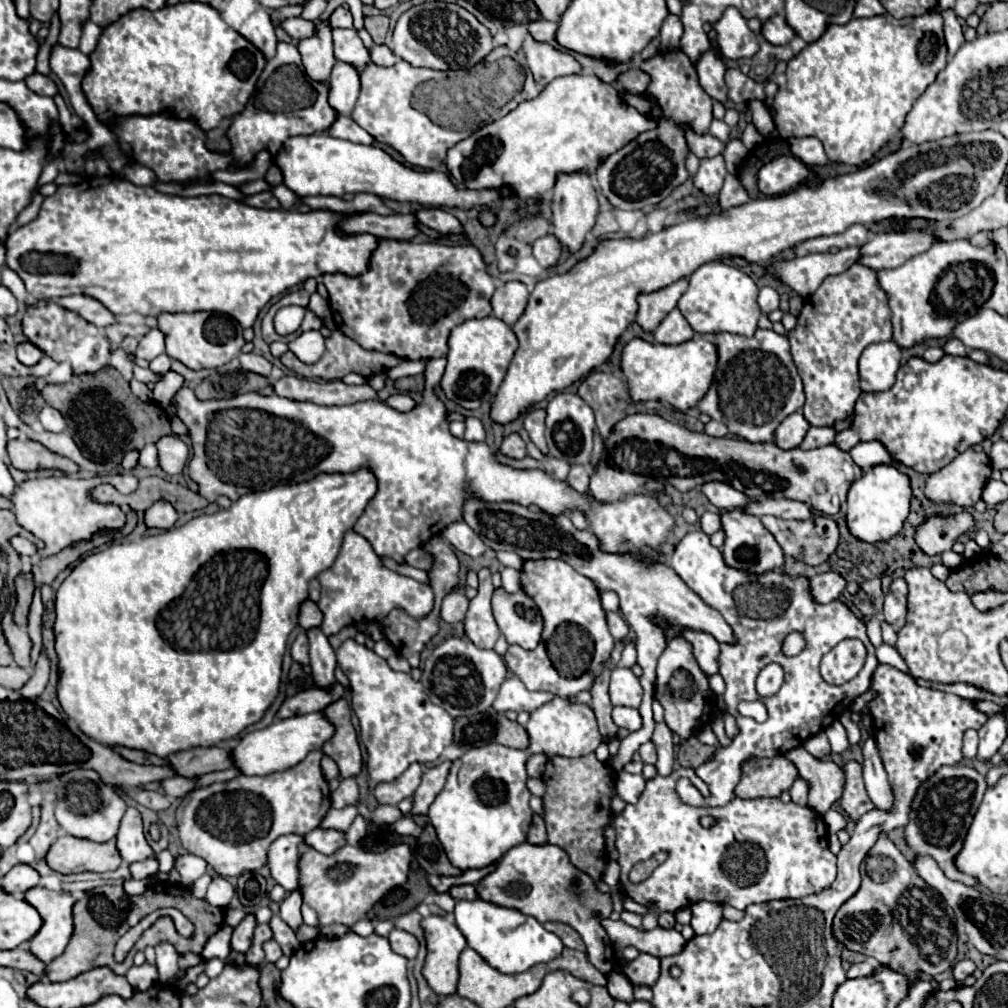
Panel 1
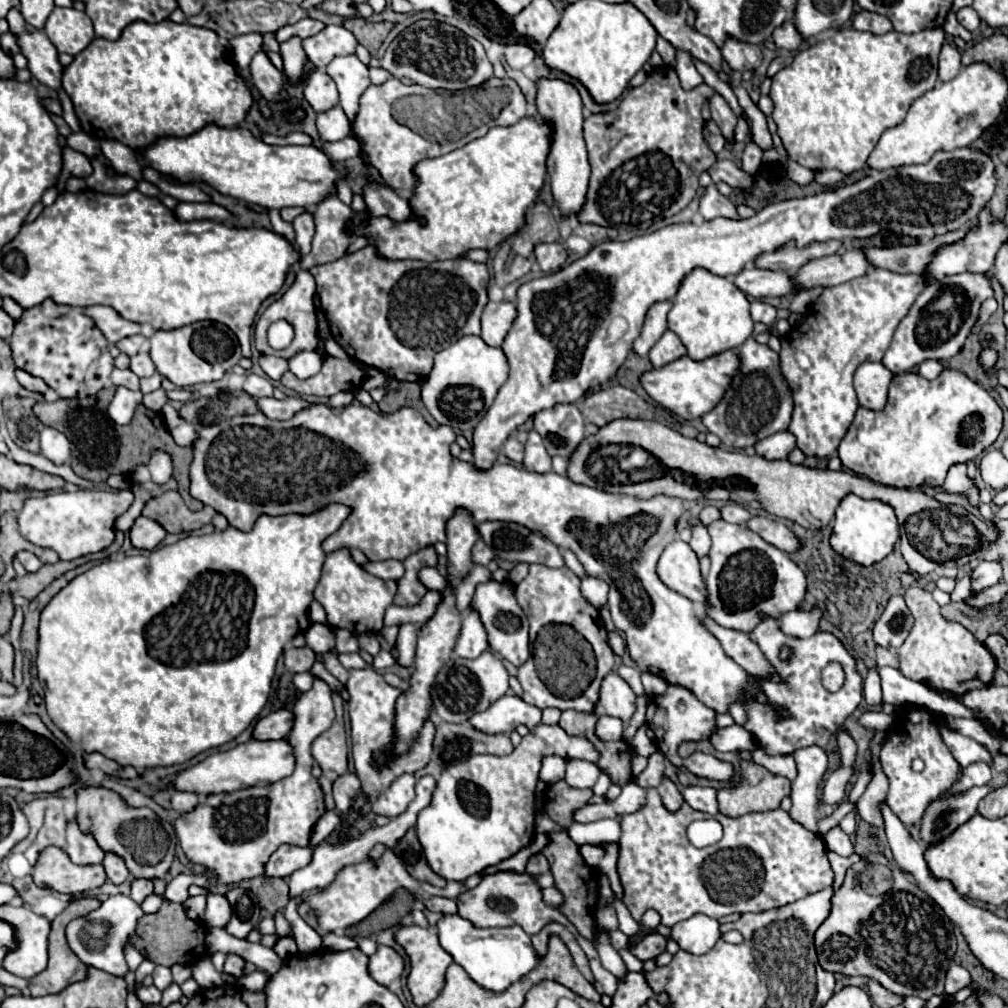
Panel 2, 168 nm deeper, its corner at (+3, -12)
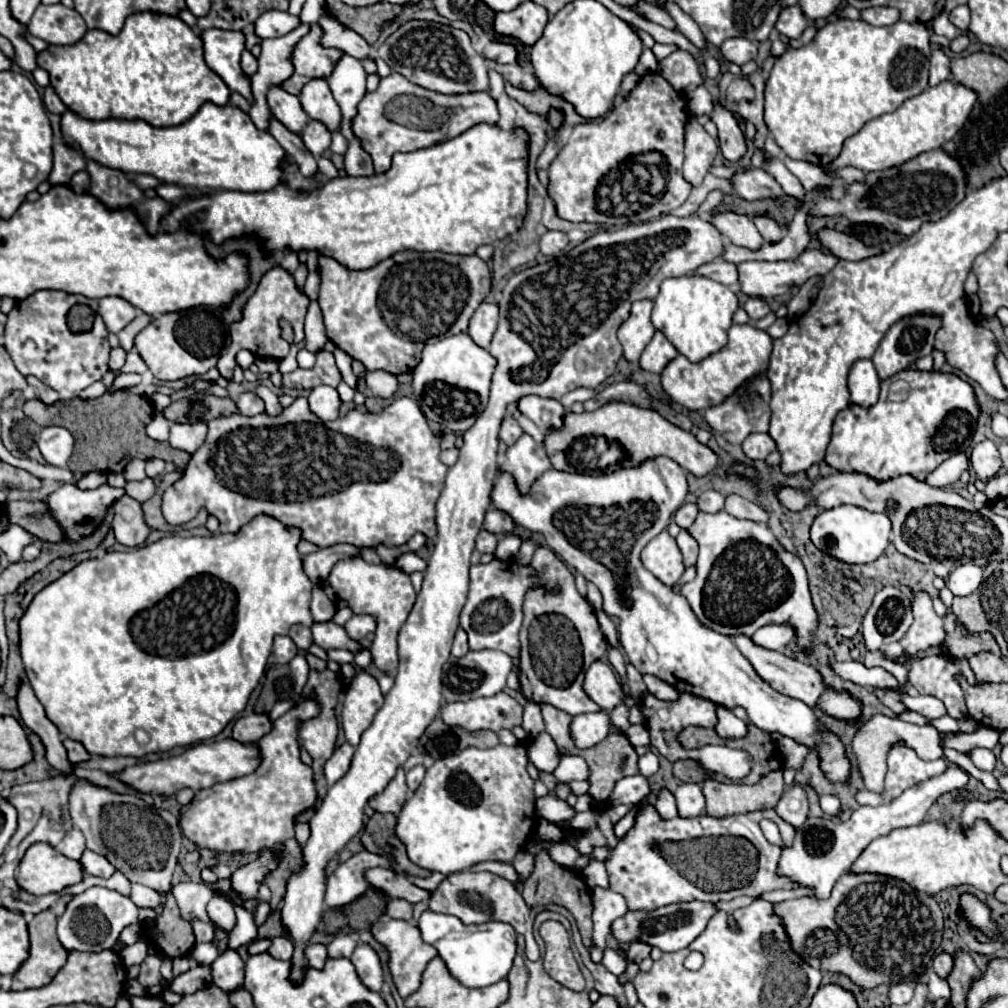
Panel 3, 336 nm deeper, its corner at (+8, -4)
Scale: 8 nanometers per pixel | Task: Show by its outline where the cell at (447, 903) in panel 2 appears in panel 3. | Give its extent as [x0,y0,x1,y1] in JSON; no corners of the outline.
[364,867,430,903]

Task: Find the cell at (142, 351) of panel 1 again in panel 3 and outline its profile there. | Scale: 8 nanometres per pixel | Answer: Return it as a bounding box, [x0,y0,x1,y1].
[120,349,148,373]

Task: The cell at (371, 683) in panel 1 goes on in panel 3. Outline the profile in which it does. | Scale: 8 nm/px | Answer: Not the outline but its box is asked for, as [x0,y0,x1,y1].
[342,671,382,747]

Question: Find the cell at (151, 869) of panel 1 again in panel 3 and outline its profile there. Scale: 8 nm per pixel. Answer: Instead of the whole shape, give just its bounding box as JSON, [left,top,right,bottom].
[130,883,162,909]

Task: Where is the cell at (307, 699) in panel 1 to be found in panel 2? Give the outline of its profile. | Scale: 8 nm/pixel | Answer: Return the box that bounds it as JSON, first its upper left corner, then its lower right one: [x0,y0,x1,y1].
[253,709,293,739]

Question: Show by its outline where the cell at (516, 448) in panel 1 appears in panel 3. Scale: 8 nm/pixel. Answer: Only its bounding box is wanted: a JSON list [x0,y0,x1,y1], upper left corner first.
[500,417,524,445]

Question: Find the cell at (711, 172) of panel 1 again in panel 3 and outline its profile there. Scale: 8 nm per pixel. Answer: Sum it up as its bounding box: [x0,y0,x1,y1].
[708,213,764,249]

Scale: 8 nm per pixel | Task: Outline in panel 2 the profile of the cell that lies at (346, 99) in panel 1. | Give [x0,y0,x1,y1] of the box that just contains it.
[317,105,351,141]

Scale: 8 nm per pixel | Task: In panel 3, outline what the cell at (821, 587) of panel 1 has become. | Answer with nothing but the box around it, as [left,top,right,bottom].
[752,625,794,651]

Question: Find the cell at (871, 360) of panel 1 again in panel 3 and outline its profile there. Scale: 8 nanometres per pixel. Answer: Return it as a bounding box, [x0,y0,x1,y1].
[848,359,880,407]

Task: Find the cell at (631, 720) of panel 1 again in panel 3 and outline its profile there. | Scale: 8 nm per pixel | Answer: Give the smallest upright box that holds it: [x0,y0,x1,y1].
[570,711,610,749]

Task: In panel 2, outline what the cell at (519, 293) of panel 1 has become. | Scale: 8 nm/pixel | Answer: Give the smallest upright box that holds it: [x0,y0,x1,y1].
[481,301,517,347]

